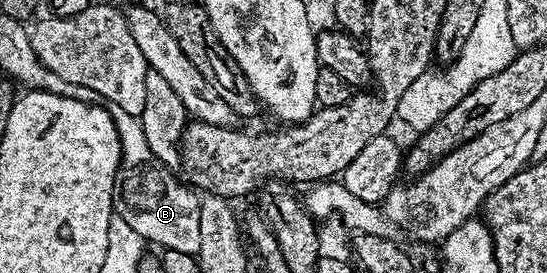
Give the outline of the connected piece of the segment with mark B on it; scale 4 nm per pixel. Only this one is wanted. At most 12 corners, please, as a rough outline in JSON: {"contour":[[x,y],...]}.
{"contour":[[109,105],[122,143],[114,215],[143,241],[197,257],[200,199],[141,119]]}

